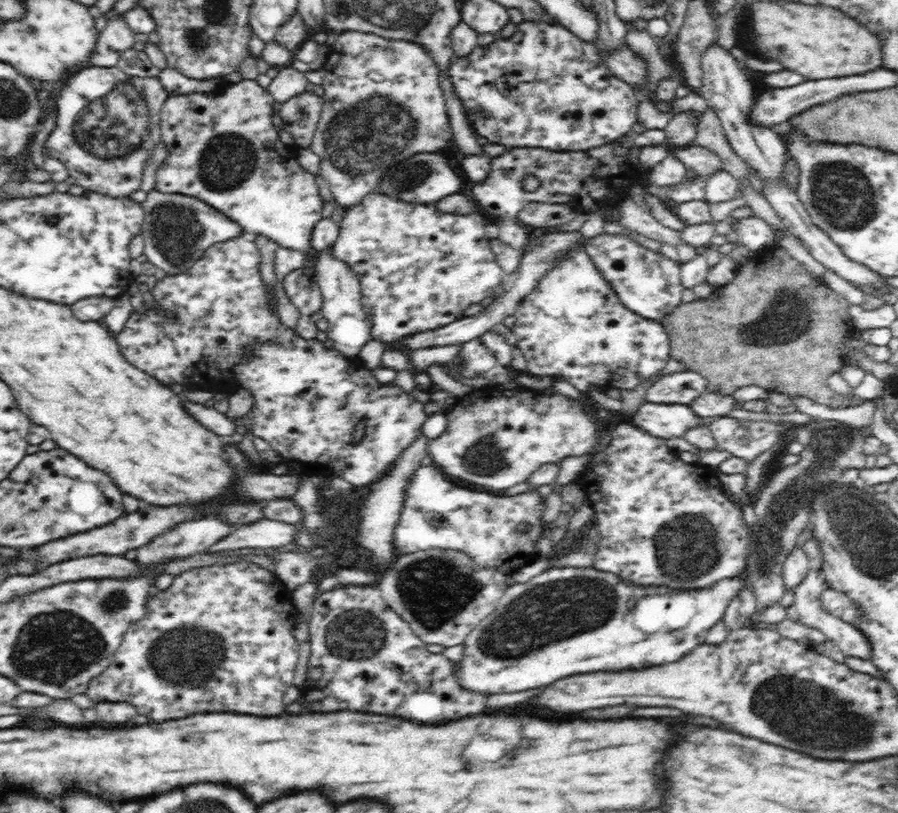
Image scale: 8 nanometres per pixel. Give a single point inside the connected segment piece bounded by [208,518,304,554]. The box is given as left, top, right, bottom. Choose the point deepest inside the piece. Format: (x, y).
(266, 533)

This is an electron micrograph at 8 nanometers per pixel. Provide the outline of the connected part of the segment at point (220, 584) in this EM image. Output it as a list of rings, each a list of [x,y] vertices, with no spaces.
[[[240,561],[224,566],[202,566],[176,575],[172,584],[165,591],[160,591],[156,596],[146,600],[145,618],[134,622],[118,647],[112,658],[112,664],[98,674],[87,686],[86,695],[97,702],[126,702],[135,706],[142,716],[150,716],[154,722],[162,722],[168,718],[186,718],[200,712],[238,712],[238,714],[252,714],[252,716],[276,716],[285,713],[284,692],[294,682],[294,670],[298,664],[299,643],[293,636],[296,615],[299,611],[292,601],[292,592],[271,571],[261,568],[252,562]]]

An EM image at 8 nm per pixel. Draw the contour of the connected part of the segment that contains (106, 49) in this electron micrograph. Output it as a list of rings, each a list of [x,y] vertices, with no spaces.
[[[122,15],[107,20],[106,27],[99,32],[95,52],[89,59],[92,66],[112,68],[122,60],[123,53],[136,46],[136,33],[125,22]]]

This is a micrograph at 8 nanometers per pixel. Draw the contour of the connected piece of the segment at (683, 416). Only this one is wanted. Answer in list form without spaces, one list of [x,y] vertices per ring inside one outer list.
[[[646,402],[639,405],[633,414],[632,424],[658,438],[680,438],[698,424],[698,416],[689,405],[654,404]]]

